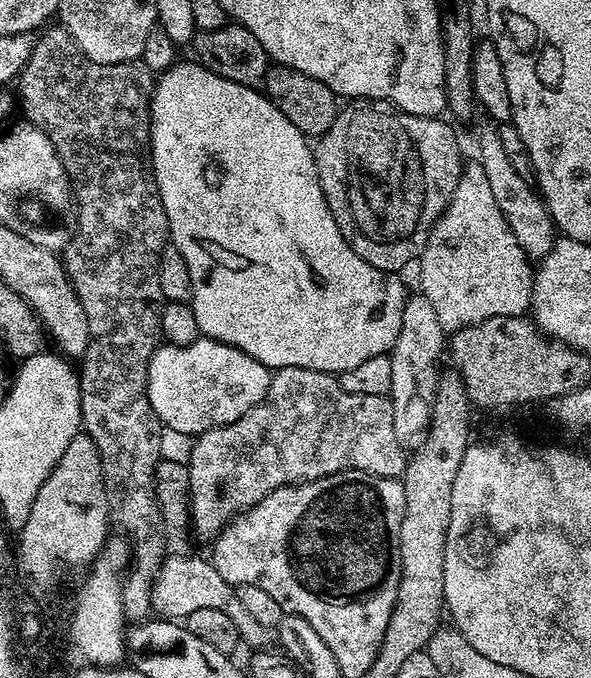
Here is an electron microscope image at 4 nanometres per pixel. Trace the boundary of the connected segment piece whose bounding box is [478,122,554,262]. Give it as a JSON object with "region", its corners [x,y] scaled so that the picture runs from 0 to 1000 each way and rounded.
{"region":[[[824,180],[812,189],[812,230],[809,239],[816,251],[822,251],[822,263],[829,267],[829,280],[836,285],[836,295],[843,298],[843,307],[856,322],[870,351],[876,351],[876,363],[902,385],[912,386],[920,382],[920,376],[929,372],[937,358],[937,332],[934,317],[927,313],[927,305],[909,279],[902,276],[883,255],[873,249],[868,226],[849,215],[846,190],[838,181]]]}

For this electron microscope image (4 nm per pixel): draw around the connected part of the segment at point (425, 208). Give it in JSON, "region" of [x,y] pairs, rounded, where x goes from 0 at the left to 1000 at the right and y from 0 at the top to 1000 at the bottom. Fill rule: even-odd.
{"region":[[[602,145],[584,153],[570,164],[565,186],[531,212],[545,286],[589,361],[626,392],[651,404],[670,404],[717,370],[733,333],[765,296],[782,252],[778,206],[751,174],[702,171],[653,147]]]}

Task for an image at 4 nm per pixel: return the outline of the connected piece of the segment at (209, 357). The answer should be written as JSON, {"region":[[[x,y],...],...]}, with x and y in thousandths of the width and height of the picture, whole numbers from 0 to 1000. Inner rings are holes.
{"region":[[[340,499],[321,510],[294,510],[279,506],[266,512],[264,521],[250,535],[250,586],[261,611],[271,618],[276,630],[301,634],[327,646],[342,637],[352,637],[369,628],[382,628],[430,599],[437,599],[453,584],[453,571],[460,562],[460,549],[423,522],[403,516],[387,507],[367,501]]]}

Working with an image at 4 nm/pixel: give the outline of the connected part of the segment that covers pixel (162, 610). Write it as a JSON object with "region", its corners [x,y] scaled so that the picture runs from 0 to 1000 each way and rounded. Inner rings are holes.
{"region":[[[327,817],[310,820],[286,819],[272,832],[264,855],[257,860],[257,900],[271,912],[315,912],[328,906],[328,900],[376,900],[389,909],[396,923],[404,929],[411,948],[421,950],[421,957],[440,959],[457,938],[455,928],[443,925],[430,910],[403,888],[394,863],[386,861],[362,841],[350,824],[337,826]]]}

